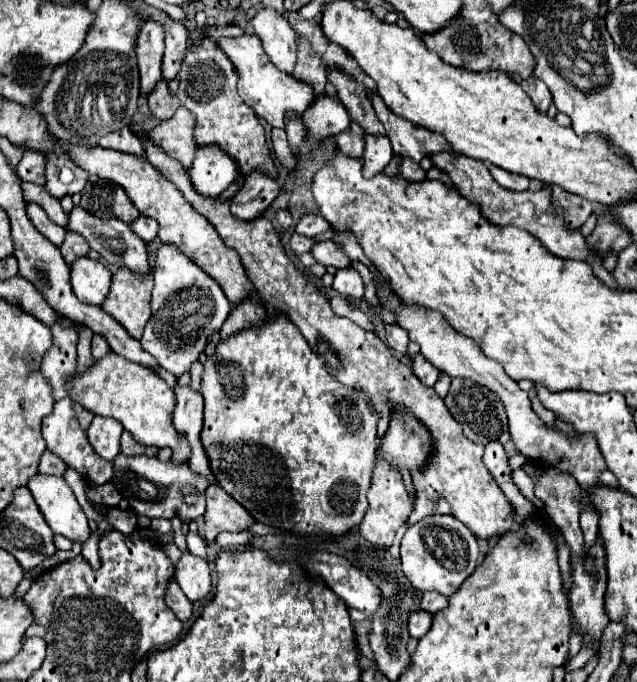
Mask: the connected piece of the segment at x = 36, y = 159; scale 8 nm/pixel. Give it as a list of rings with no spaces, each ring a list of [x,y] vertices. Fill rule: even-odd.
[[[26,150],[20,164],[18,164],[18,176],[26,182],[34,182],[34,184],[44,186],[44,182],[46,182],[44,170],[46,170],[46,156],[32,154],[32,150]]]

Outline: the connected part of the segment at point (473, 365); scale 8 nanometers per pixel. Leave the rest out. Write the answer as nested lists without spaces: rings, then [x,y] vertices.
[[[404,304],[396,316],[398,316],[398,326],[408,330],[408,336],[412,342],[420,344],[422,356],[430,364],[434,364],[438,370],[446,372],[452,378],[456,378],[456,376],[470,378],[476,384],[492,390],[500,398],[500,402],[504,404],[504,410],[508,414],[512,442],[528,460],[546,462],[562,472],[572,474],[576,478],[578,486],[582,488],[582,492],[590,492],[594,486],[600,484],[600,472],[606,470],[606,462],[604,462],[604,456],[600,454],[600,448],[596,446],[596,438],[592,438],[592,434],[568,436],[568,434],[562,434],[554,426],[546,426],[538,418],[538,414],[532,410],[528,394],[518,388],[516,380],[508,378],[508,374],[504,374],[504,368],[496,360],[486,358],[484,352],[480,350],[480,346],[476,346],[476,342],[472,338],[466,338],[466,336],[458,334],[452,326],[448,326],[448,322],[438,312],[430,312],[430,310],[422,310],[418,306]]]

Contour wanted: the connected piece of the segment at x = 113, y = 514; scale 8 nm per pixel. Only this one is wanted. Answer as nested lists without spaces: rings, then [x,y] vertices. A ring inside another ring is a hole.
[[[110,508],[108,510],[108,522],[120,530],[122,534],[132,534],[132,530],[138,530],[138,524],[136,524],[136,512],[132,508],[128,510],[118,510],[118,508]]]

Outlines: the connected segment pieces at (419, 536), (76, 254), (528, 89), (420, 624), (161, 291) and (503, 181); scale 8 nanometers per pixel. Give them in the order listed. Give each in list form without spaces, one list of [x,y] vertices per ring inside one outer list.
[[[426,516],[408,528],[402,538],[400,558],[402,572],[416,592],[436,590],[444,596],[452,596],[460,584],[474,572],[478,564],[478,542],[476,536],[460,520],[452,516]]]
[[[68,232],[68,234],[66,234],[66,240],[64,240],[64,246],[60,246],[60,250],[62,250],[64,260],[66,260],[68,264],[72,264],[76,258],[88,256],[90,246],[88,246],[88,242],[86,242],[80,234]]]
[[[530,76],[530,78],[522,80],[520,86],[522,86],[522,90],[530,96],[530,100],[534,102],[534,106],[536,106],[542,114],[546,114],[548,106],[552,104],[552,96],[550,96],[550,90],[546,88],[546,84],[544,84],[542,80],[538,80],[536,76]]]
[[[420,608],[412,610],[410,620],[408,620],[408,630],[410,630],[412,638],[416,638],[416,640],[422,638],[430,630],[430,626],[432,626],[432,614],[428,614]]]
[[[160,244],[152,276],[152,316],[144,328],[140,344],[162,368],[178,378],[190,370],[192,362],[204,350],[208,338],[220,330],[222,322],[230,314],[230,302],[220,284],[200,270],[186,254],[176,250],[176,246]]]
[[[488,166],[488,170],[500,186],[504,186],[508,190],[528,190],[530,180],[520,174],[508,174],[508,170],[500,170],[498,166]]]

